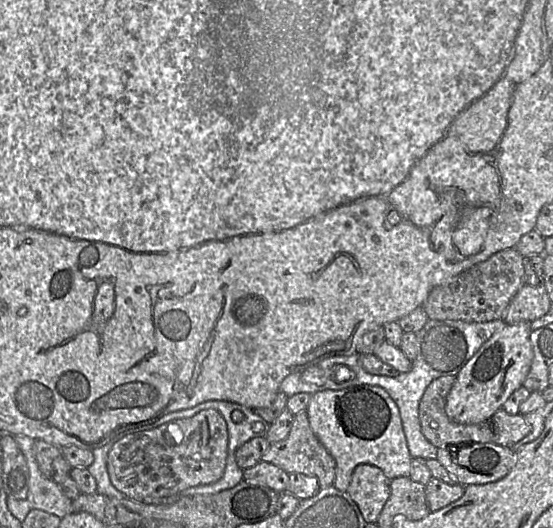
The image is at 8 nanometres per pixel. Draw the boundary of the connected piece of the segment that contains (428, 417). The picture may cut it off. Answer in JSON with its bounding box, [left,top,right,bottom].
[418,376,494,449]

